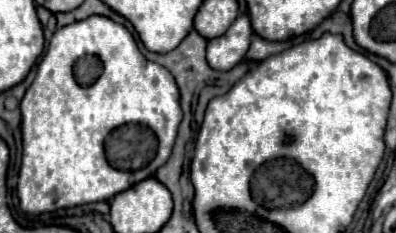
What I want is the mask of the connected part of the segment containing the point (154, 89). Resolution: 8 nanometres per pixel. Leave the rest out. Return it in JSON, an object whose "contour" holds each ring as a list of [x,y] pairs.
{"contour":[[[88,16],[86,20],[68,24],[54,32],[48,50],[38,64],[36,78],[20,102],[20,110],[22,166],[18,178],[18,198],[20,208],[28,214],[52,212],[56,208],[78,206],[84,202],[110,200],[118,192],[128,190],[148,176],[154,176],[154,172],[168,160],[178,124],[182,120],[178,86],[172,74],[164,66],[146,60],[128,28],[106,16]]]}

